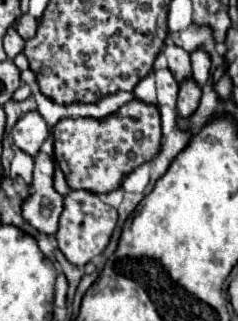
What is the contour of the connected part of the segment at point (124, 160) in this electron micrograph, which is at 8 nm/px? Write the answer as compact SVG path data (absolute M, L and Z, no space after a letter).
M132 99L104 119L60 119L52 129L52 135L54 161L64 171L68 187L72 191L84 189L94 195L110 193L120 187L128 173L142 163L152 161L152 157L160 151L160 111L158 105Z

